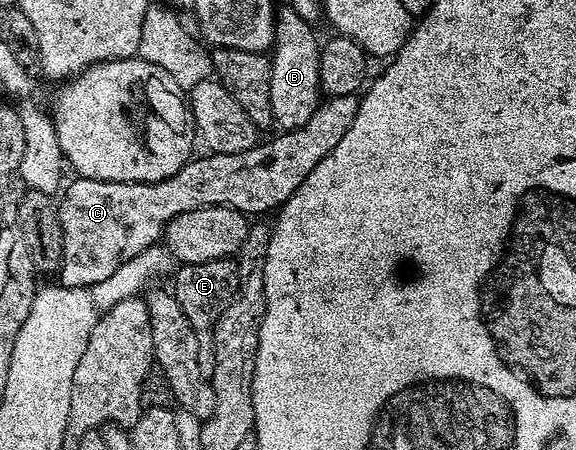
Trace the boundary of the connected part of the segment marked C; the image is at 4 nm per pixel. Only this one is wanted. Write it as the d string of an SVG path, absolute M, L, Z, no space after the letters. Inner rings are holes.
M349 94L348 96L336 96L335 98L326 98L318 103L318 107L312 116L309 117L306 124L301 125L295 130L278 132L275 138L259 141L258 145L244 152L236 152L235 154L215 154L207 153L207 158L195 157L187 162L184 168L180 168L180 172L176 172L172 176L168 176L159 182L105 182L104 180L92 180L91 178L75 177L74 183L65 187L64 193L58 202L58 215L60 216L60 224L62 225L62 265L57 267L57 281L64 286L85 286L93 288L100 280L106 280L108 276L112 276L112 272L116 272L116 268L120 268L120 264L124 264L128 260L132 260L136 256L140 256L140 252L144 252L149 246L159 245L164 238L164 227L176 216L180 216L184 212L192 212L196 208L204 208L205 206L227 206L233 210L239 210L247 216L266 216L271 212L277 211L292 196L292 192L296 192L296 188L300 188L300 184L304 184L304 180L308 180L308 172L312 172L312 168L316 168L316 164L320 164L320 160L324 160L324 156L328 156L328 152L332 152L332 148L336 148L336 144L340 144L340 136L344 136L344 132L348 132L348 128L352 124L352 120L358 111L358 103L360 101L358 94Z

